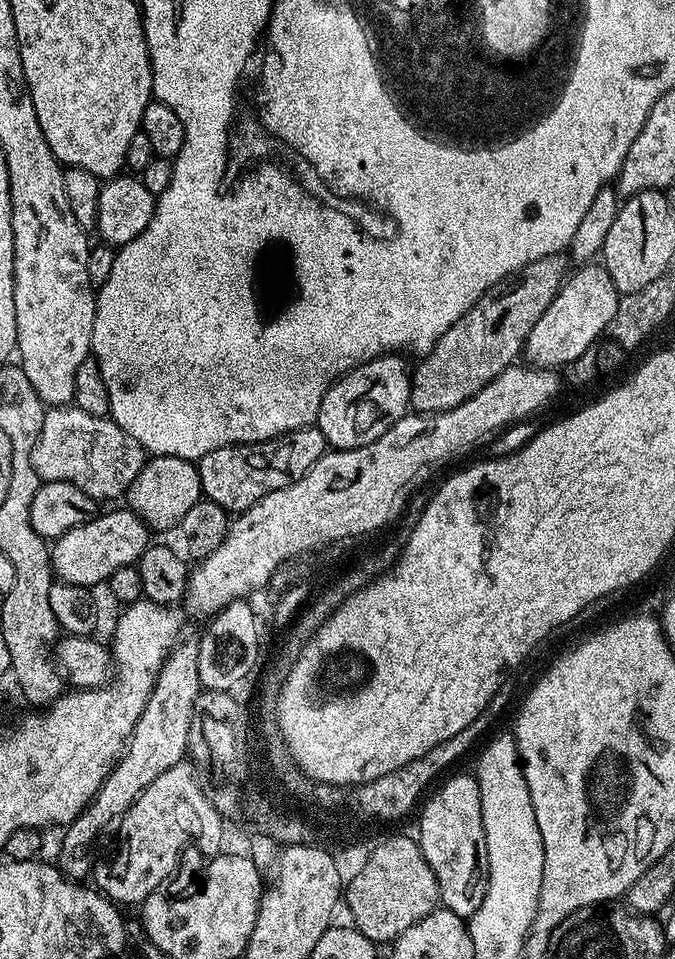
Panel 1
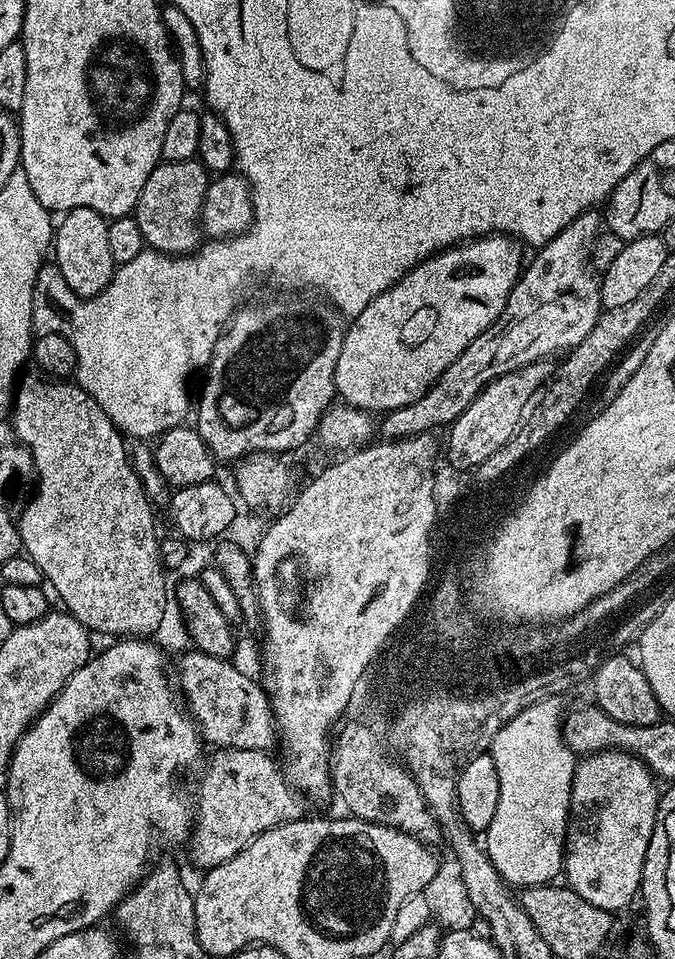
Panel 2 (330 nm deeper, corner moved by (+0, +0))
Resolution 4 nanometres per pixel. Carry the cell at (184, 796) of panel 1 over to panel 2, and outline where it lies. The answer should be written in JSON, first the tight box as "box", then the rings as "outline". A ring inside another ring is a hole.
{"box":[187,748,306,870],"outline":[[[222,748],[213,751],[213,756],[209,758],[208,765],[204,768],[204,773],[200,776],[200,785],[196,788],[196,808],[194,804],[194,819],[190,824],[190,839],[187,841],[188,852],[192,855],[194,863],[200,867],[200,870],[207,870],[218,866],[222,862],[226,862],[230,858],[234,858],[234,854],[238,854],[255,836],[261,836],[266,830],[270,830],[279,824],[290,823],[292,820],[301,819],[305,815],[304,804],[306,805],[305,797],[301,796],[295,788],[291,787],[284,778],[284,773],[281,767],[268,757],[267,751],[259,752],[258,750],[242,750],[241,748]]]}

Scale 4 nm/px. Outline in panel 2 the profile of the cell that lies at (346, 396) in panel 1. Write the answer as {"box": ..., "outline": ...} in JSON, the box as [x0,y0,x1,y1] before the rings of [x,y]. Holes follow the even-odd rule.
{"box":[334,234,522,414],"outline":[[[493,234],[477,236],[475,240],[466,240],[463,244],[457,244],[443,252],[437,252],[436,255],[423,260],[422,263],[415,264],[398,283],[387,288],[382,294],[378,294],[378,298],[371,300],[366,306],[366,310],[362,310],[362,314],[351,317],[350,323],[345,327],[342,354],[338,354],[338,362],[334,370],[337,397],[343,403],[351,404],[354,408],[361,408],[366,413],[377,414],[376,412],[380,412],[379,414],[387,414],[396,408],[412,404],[416,399],[426,395],[432,383],[444,373],[446,366],[450,366],[450,362],[454,362],[458,358],[458,354],[462,354],[462,350],[466,350],[466,346],[470,346],[470,342],[474,342],[474,338],[478,338],[478,334],[487,330],[502,314],[502,310],[506,306],[517,280],[520,278],[522,271],[520,251],[522,251],[522,245],[519,240],[514,240],[512,237],[503,234]]]}

